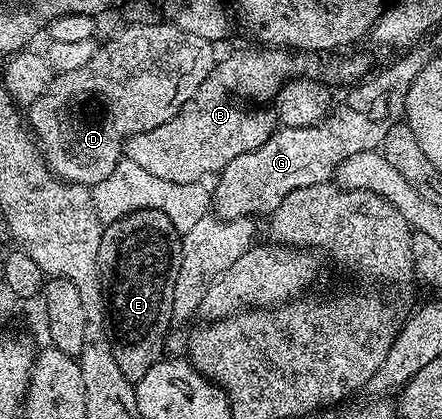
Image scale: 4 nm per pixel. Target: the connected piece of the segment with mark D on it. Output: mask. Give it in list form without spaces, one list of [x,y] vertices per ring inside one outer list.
[[[162,20],[150,26],[126,25],[124,29],[114,42],[102,45],[97,54],[83,64],[83,68],[57,74],[45,95],[28,107],[29,128],[45,156],[45,163],[65,182],[92,188],[99,184],[99,180],[107,180],[123,160],[125,143],[137,134],[159,128],[159,124],[167,124],[167,120],[176,116],[193,99],[199,86],[213,71],[214,43],[173,25],[172,21]]]

